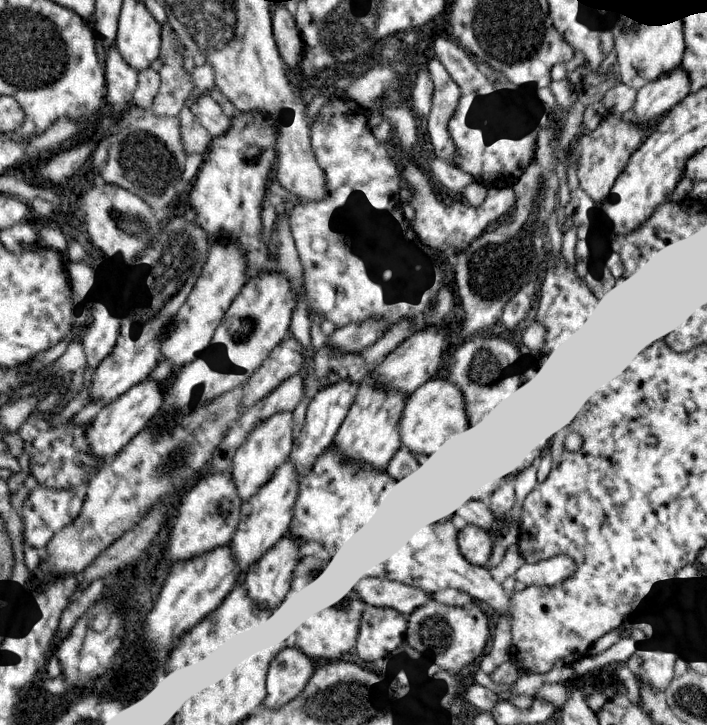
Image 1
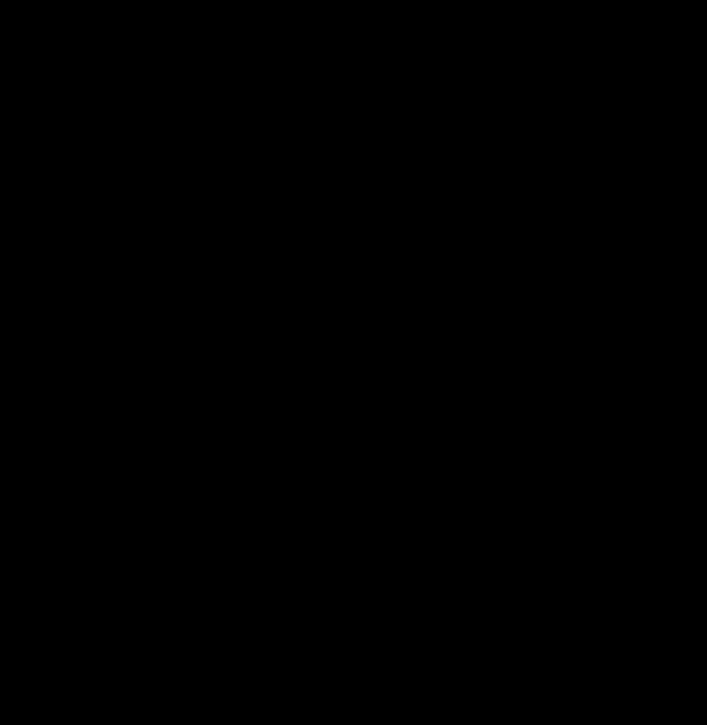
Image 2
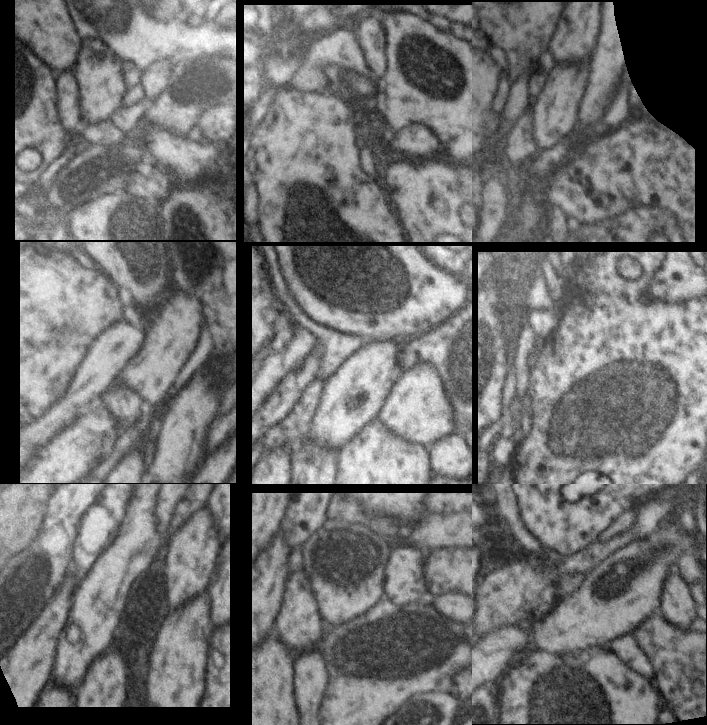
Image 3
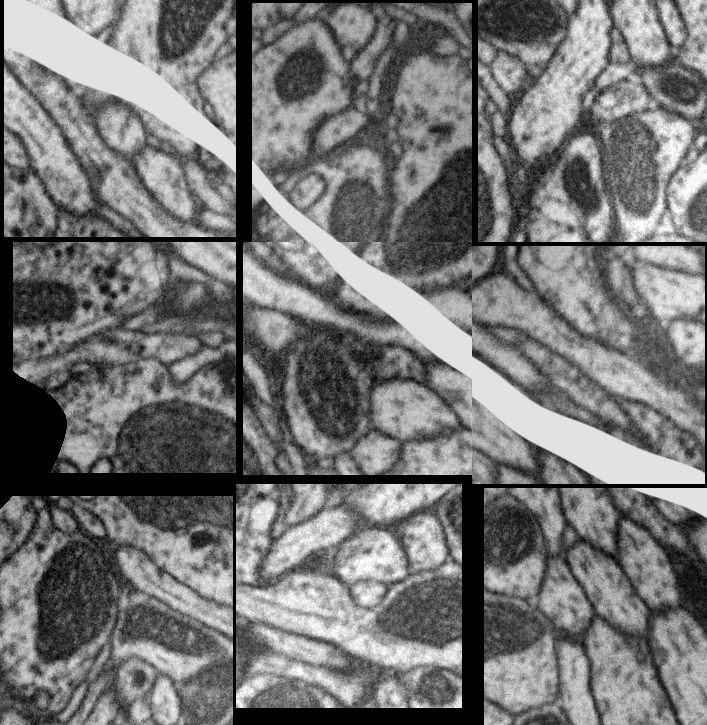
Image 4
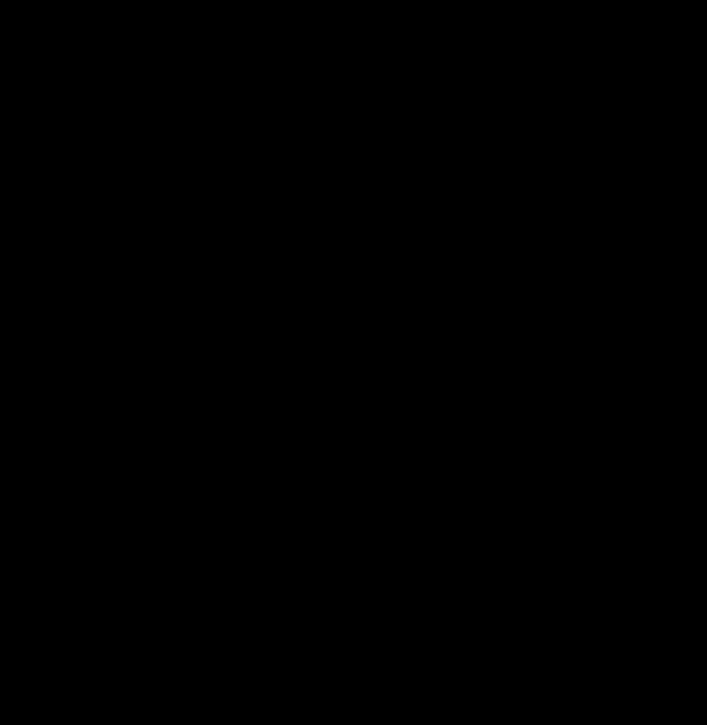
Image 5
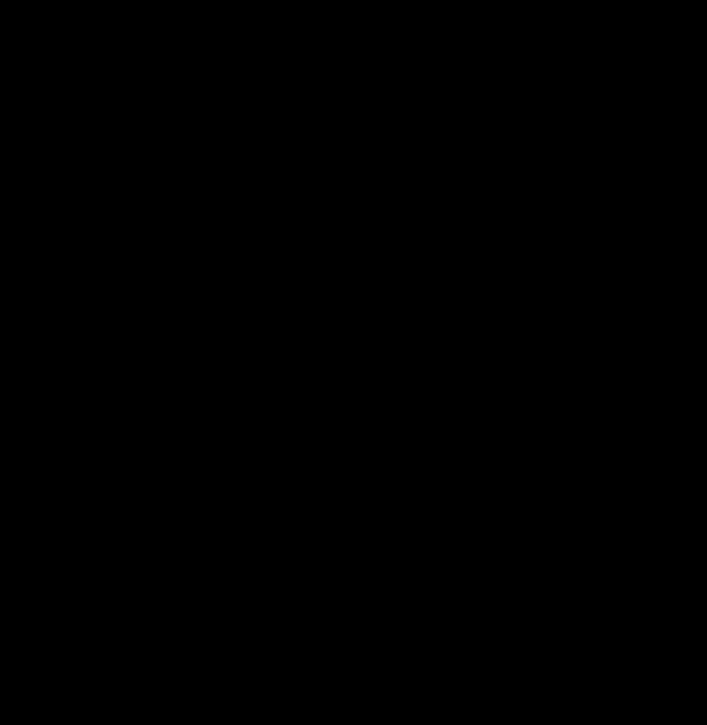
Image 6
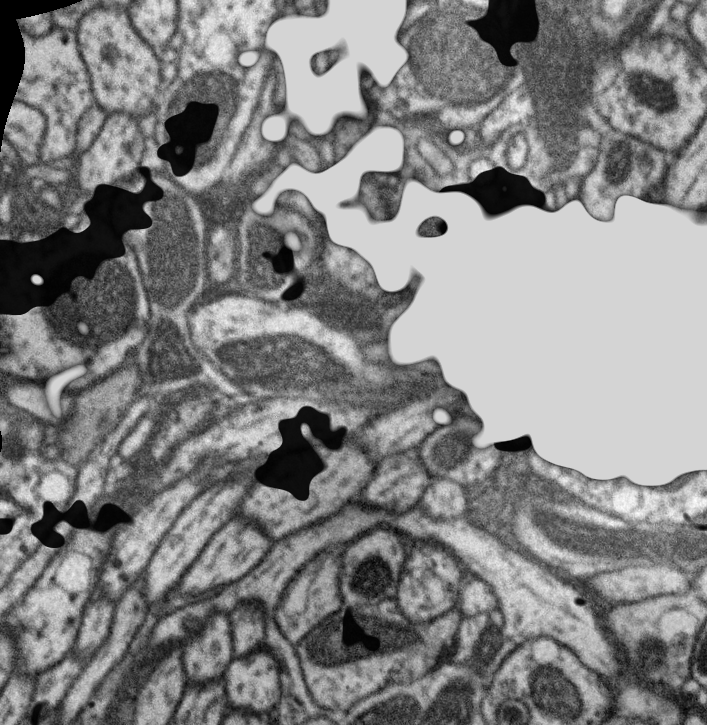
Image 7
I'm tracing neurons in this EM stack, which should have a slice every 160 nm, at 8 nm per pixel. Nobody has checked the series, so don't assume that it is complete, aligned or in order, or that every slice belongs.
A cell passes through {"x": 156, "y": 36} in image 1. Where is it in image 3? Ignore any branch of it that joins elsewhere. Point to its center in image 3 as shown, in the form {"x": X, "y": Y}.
{"x": 100, "y": 72}

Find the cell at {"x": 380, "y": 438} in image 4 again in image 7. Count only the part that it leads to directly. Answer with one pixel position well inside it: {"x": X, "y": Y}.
{"x": 396, "y": 484}

